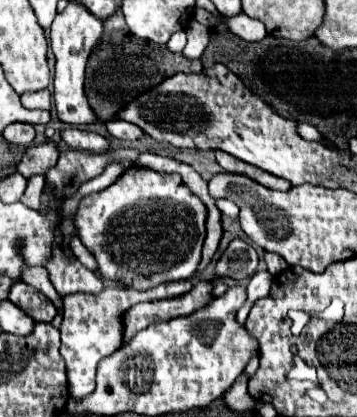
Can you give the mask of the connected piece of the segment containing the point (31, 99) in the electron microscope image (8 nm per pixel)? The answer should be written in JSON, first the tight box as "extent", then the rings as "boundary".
{"extent":[21,90,51,110],"boundary":[[[41,90],[41,92],[29,92],[21,96],[21,102],[27,108],[41,108],[41,110],[51,110],[51,94],[49,90]]]}

